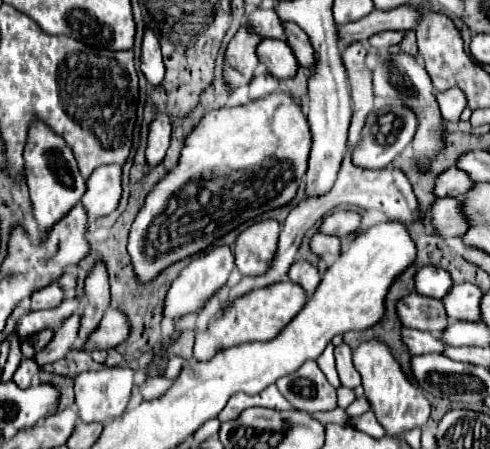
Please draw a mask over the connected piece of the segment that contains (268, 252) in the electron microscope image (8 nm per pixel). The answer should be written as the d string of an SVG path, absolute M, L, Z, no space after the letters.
M274 219L254 223L242 231L234 243L234 263L244 277L258 277L272 265L278 245L280 225Z

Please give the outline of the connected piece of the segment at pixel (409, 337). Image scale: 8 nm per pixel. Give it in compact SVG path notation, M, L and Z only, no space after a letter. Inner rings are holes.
M402 327L400 329L400 337L402 337L402 343L408 345L408 351L410 355L422 355L422 353L442 353L446 349L446 345L426 333L426 331L416 331L416 329L408 329L408 327Z

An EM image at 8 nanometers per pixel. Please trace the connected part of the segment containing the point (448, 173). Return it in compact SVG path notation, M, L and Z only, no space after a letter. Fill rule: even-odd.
M452 167L452 169L442 171L436 177L434 195L436 197L462 197L470 189L470 185L472 185L470 177L464 171Z

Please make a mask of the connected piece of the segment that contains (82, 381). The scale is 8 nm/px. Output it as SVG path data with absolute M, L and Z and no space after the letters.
M112 367L112 369L98 369L98 371L80 373L74 379L74 395L76 395L76 407L78 407L80 421L106 423L114 417L120 417L130 403L132 387L134 387L134 371L128 367Z

